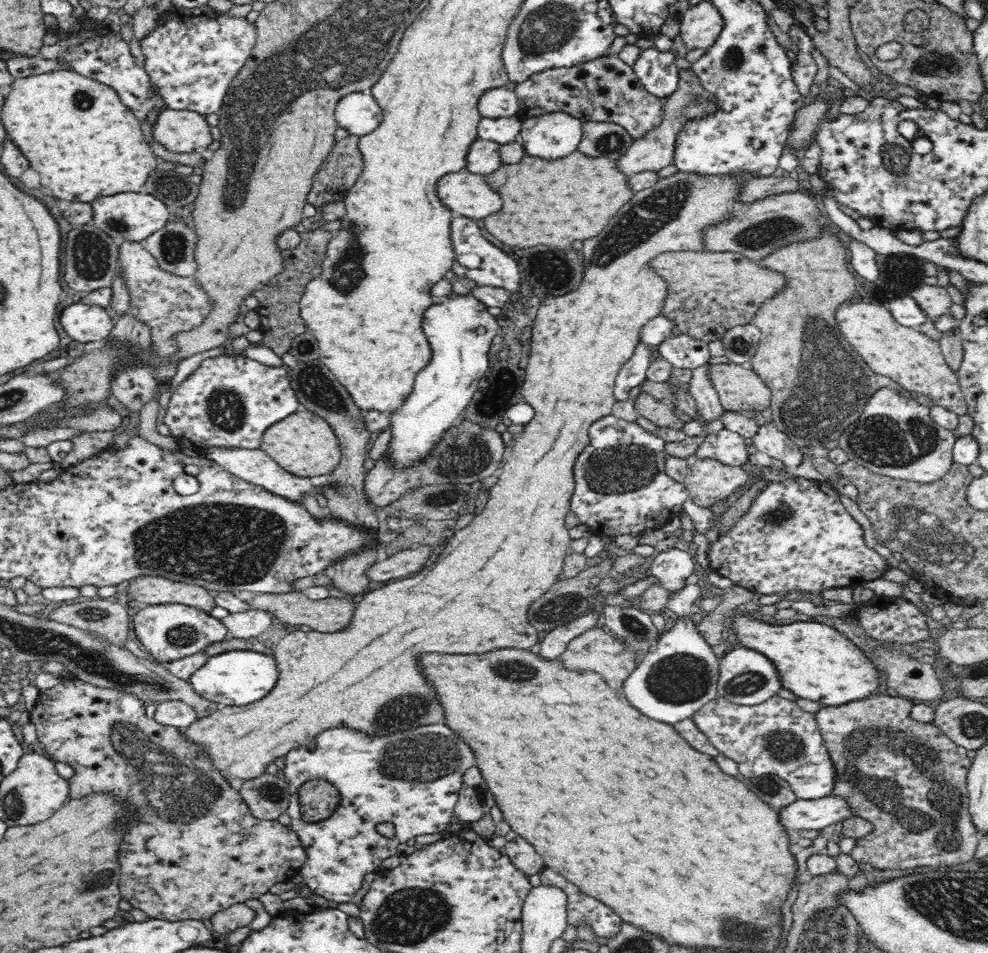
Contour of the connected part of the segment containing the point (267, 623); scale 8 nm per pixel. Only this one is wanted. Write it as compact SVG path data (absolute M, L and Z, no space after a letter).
M263 610L231 612L221 619L230 637L249 639L273 627L275 619Z

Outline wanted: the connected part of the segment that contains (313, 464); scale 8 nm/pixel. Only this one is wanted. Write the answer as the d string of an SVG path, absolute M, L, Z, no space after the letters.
M304 408L272 424L262 437L259 448L290 474L300 478L312 478L332 472L341 459L339 442L330 425L322 418L310 414Z

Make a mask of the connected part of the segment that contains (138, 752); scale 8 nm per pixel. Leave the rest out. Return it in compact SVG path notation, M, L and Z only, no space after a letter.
M62 679L56 686L39 691L34 703L28 709L29 720L34 724L37 745L42 746L46 752L57 762L63 762L74 769L74 776L68 780L68 800L81 800L91 795L108 795L116 803L130 807L130 811L115 818L115 826L121 828L121 839L118 843L118 864L124 878L120 878L119 893L121 898L130 902L132 907L140 908L150 918L164 919L165 921L183 921L188 919L206 920L212 918L213 914L235 905L244 903L250 898L259 898L261 894L268 892L268 889L278 883L290 882L298 875L302 863L305 861L305 852L299 838L294 834L291 827L283 826L277 820L260 820L255 818L246 805L238 789L229 784L224 776L214 766L207 747L204 744L193 742L187 738L182 730L173 726L164 726L153 718L144 715L144 701L140 700L134 693L120 689L96 686L94 681L80 679Z

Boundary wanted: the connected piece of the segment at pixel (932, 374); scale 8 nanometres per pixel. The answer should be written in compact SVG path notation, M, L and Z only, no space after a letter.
M864 302L843 303L835 312L842 337L872 372L897 382L899 389L910 395L926 395L938 406L955 412L959 417L967 414L967 403L959 386L959 377L946 364L939 341L931 340L918 329L901 326L886 306Z

